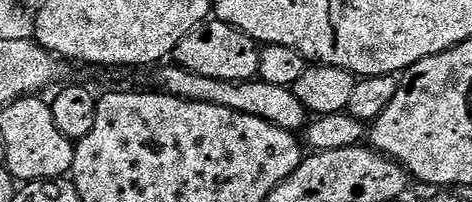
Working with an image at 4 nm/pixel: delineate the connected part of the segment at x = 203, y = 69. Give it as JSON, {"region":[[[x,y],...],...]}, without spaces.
{"region":[[[208,18],[193,30],[189,30],[189,34],[181,38],[181,42],[177,42],[173,60],[193,74],[244,84],[246,80],[256,79],[259,75],[259,50],[260,45],[253,38],[249,38],[249,34],[229,26],[224,20]]]}

